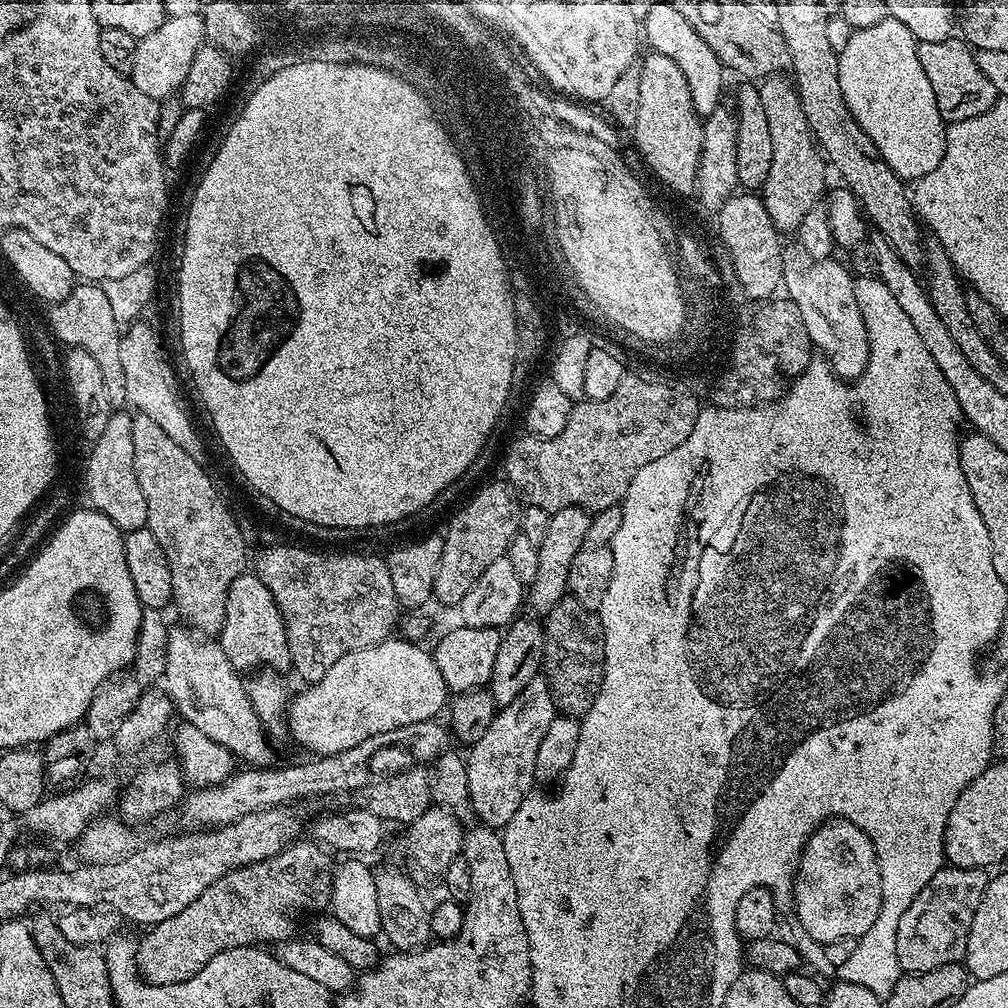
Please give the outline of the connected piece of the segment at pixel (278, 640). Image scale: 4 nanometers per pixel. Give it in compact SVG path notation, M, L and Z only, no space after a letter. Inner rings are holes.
M246 570L238 578L234 578L234 583L230 585L230 594L226 598L226 618L222 630L218 633L218 643L226 658L230 658L230 666L234 666L241 674L248 674L253 670L284 670L280 668L287 669L291 665L286 626L274 602L274 594L270 594L270 590L260 581L260 577L251 571Z

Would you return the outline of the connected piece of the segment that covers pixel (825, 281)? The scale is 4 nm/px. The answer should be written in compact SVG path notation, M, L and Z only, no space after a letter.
M792 246L784 254L782 288L799 307L813 347L841 380L855 382L866 370L870 346L866 322L856 301L856 280L845 265L844 268L836 258L811 260L800 247Z

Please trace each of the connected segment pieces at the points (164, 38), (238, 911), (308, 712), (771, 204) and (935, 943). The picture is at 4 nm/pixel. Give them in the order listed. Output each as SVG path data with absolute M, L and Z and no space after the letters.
M200 12L169 16L162 26L158 26L158 30L137 39L130 79L134 86L138 86L138 90L142 90L142 94L157 102L177 95L186 82L186 74L190 74L194 56L205 42L204 22Z
M300 838L278 854L222 874L186 910L151 925L148 933L139 937L136 966L141 976L150 984L186 982L220 952L293 939L296 919L303 912L329 907L334 860L327 854L319 843Z
M389 638L338 658L320 681L304 686L297 696L295 693L291 697L286 713L286 728L290 736L292 732L302 747L312 751L309 753L333 756L342 750L350 750L350 746L358 746L358 742L366 742L366 738L374 738L374 734L437 719L445 711L450 693L446 682L442 682L442 674L438 674L435 655L420 647L424 646L403 638Z
M777 74L764 77L758 87L766 122L770 125L770 139L774 145L770 174L766 176L762 199L766 214L770 214L777 230L781 234L792 234L802 218L806 218L806 214L810 214L810 210L821 203L826 192L824 183L828 180L829 169L826 167L826 157L806 122L795 83L787 75Z
M945 866L922 886L922 891L902 914L898 922L898 962L901 973L925 972L938 966L961 963L966 954L966 938L970 938L970 922L974 910L986 894L990 876L982 868Z

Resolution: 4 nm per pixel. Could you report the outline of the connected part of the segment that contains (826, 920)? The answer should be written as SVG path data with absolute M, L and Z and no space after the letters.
M833 818L823 821L812 831L812 837L804 843L796 862L792 884L792 900L796 903L796 916L804 932L820 946L838 942L838 938L858 938L878 922L878 910L882 910L884 874L876 857L872 840L863 829L849 820Z

